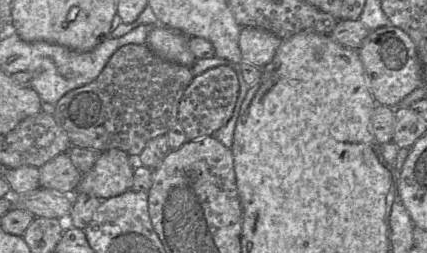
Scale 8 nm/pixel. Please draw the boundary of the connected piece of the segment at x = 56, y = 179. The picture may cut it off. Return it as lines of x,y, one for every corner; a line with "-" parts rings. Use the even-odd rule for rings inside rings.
67,152
55,156
38,169
40,188
60,193
76,193
83,175
73,165

